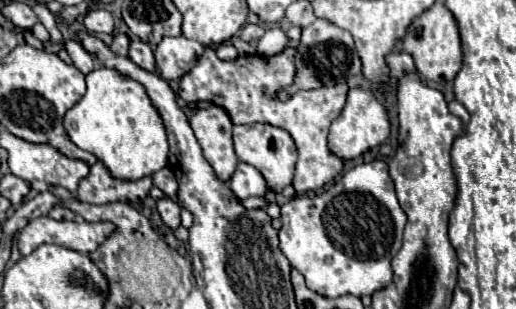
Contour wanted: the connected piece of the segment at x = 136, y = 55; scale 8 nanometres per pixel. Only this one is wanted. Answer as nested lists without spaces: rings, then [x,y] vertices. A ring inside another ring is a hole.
[[[131,39],[131,47],[129,47],[129,59],[133,63],[137,63],[139,67],[147,69],[147,71],[155,71],[155,57],[151,47],[141,41],[141,39]]]

